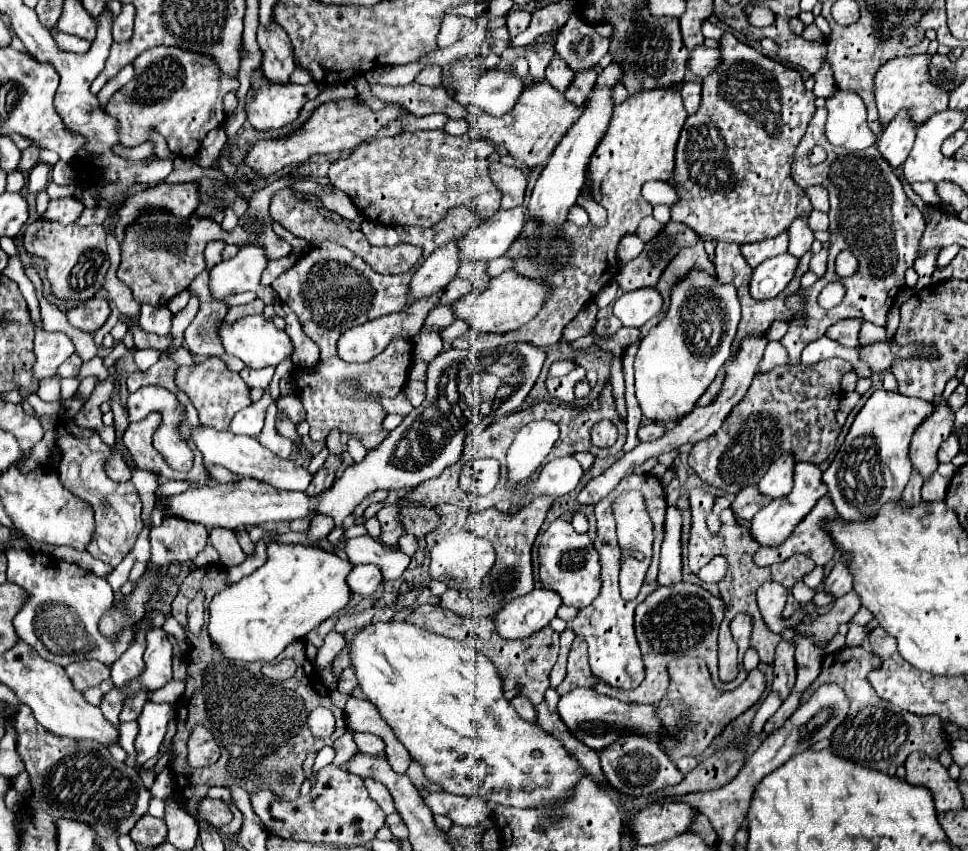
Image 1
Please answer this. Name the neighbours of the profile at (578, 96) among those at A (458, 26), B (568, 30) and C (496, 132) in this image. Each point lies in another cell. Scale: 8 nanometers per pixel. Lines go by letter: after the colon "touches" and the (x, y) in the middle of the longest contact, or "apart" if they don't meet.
A: apart
B: touches (583, 70)
C: touches (571, 100)

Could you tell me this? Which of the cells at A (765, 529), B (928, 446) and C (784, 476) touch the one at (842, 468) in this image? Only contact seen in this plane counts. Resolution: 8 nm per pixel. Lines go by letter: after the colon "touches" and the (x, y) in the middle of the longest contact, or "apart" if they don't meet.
A: touches (824, 482)
B: touches (913, 435)
C: apart

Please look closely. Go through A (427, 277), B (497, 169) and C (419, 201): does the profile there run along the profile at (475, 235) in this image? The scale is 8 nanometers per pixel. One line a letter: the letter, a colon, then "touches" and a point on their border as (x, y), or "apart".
A: touches (459, 248)
B: touches (510, 208)
C: touches (491, 216)

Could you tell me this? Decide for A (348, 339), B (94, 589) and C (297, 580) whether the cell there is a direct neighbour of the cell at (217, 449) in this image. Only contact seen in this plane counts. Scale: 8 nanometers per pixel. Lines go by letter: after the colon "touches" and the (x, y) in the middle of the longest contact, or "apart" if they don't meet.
A: apart
B: apart
C: apart

